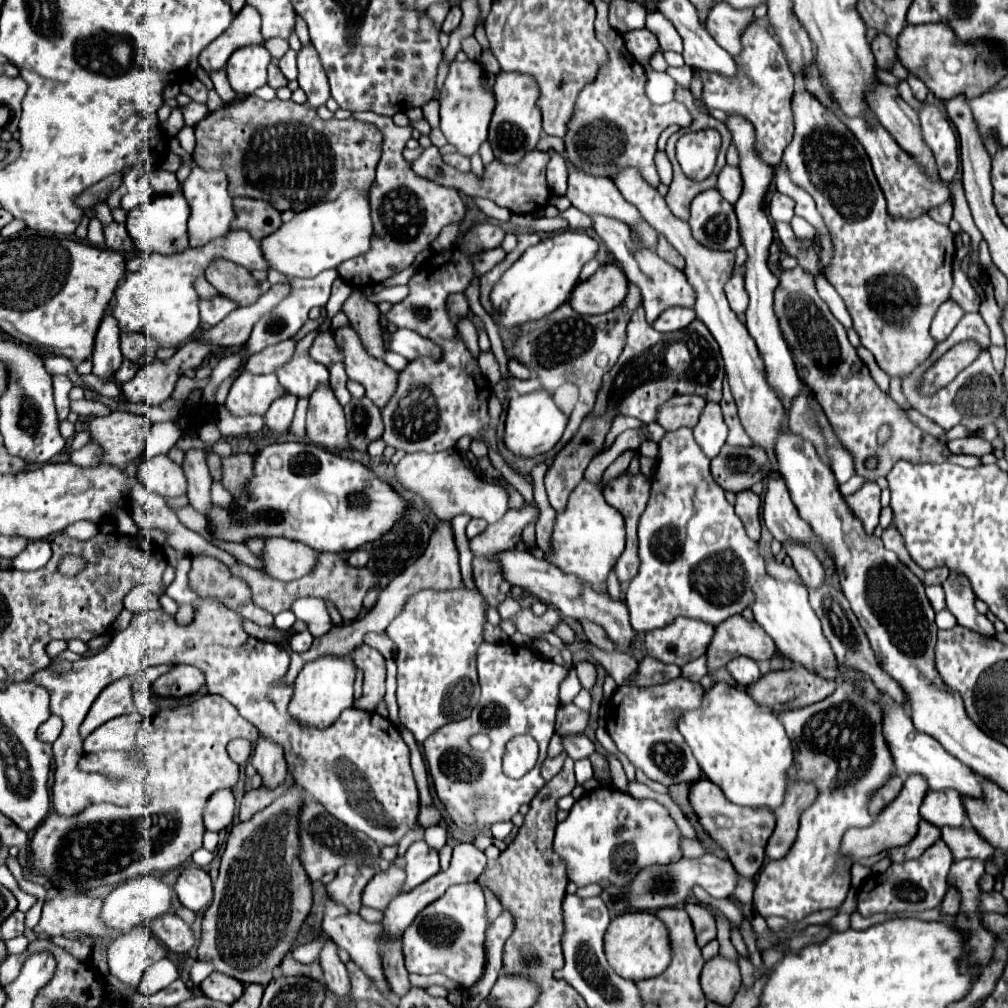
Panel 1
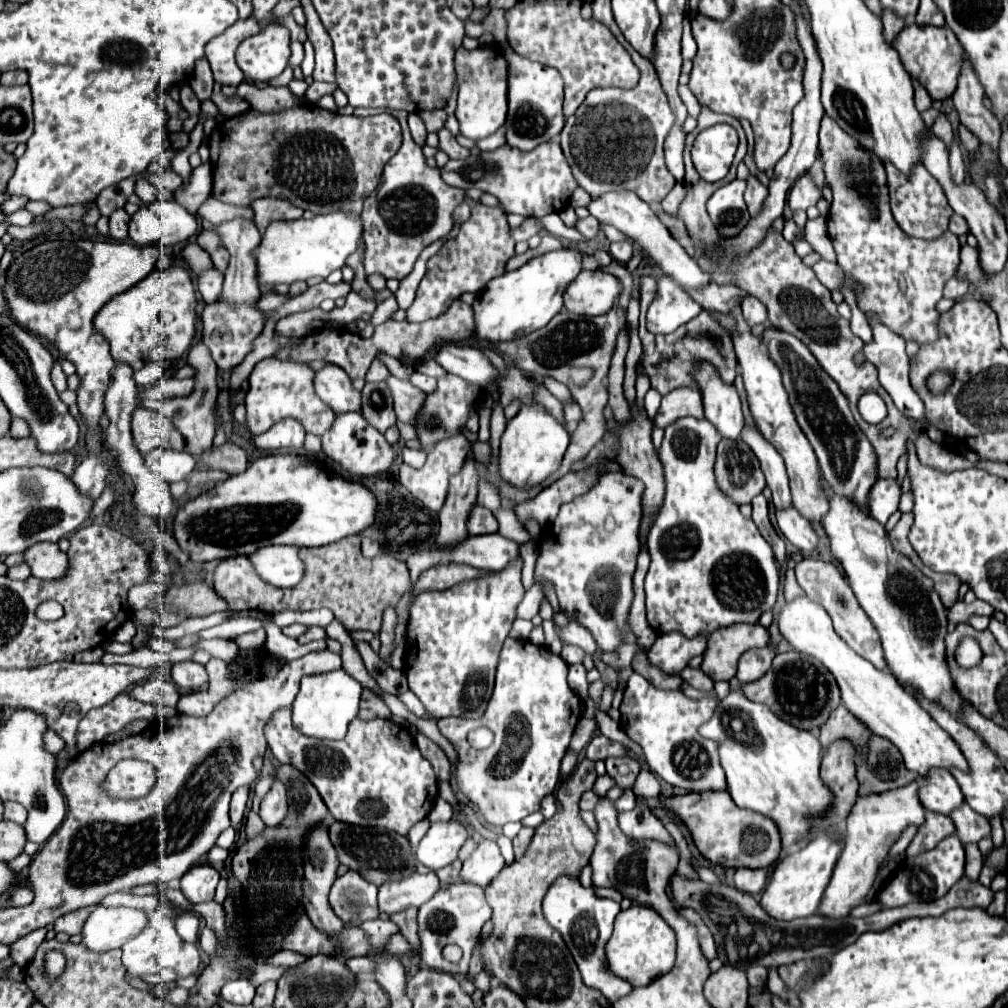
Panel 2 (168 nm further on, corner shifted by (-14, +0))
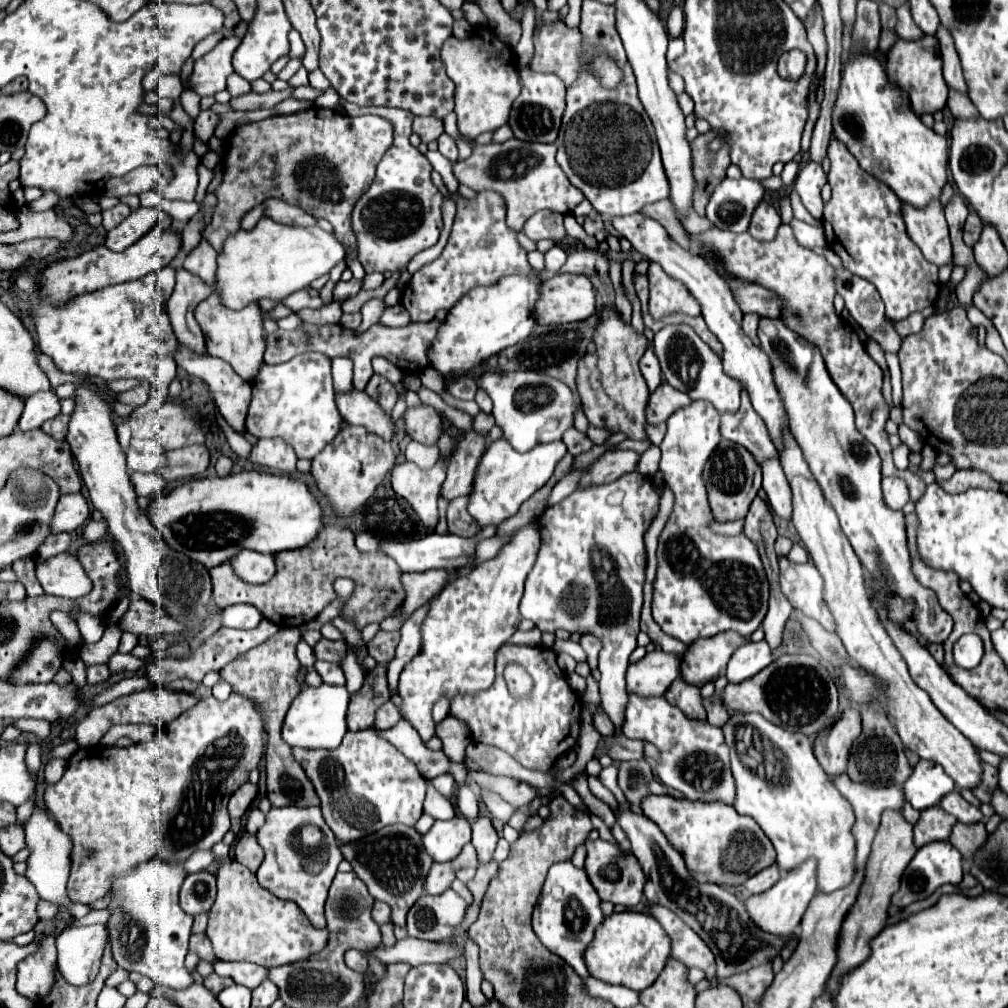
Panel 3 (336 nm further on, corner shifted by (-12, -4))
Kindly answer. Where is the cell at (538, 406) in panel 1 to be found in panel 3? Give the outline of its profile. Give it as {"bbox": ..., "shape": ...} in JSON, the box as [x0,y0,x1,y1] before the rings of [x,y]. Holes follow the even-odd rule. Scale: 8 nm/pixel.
{"bbox":[468,438,566,528],"shape":[[[504,438],[492,442],[478,464],[478,472],[468,502],[470,516],[476,520],[480,528],[498,526],[506,518],[514,516],[522,506],[522,502],[528,500],[536,490],[540,490],[550,480],[556,464],[564,458],[564,454],[566,454],[564,442],[550,442],[544,446],[536,446],[526,454],[514,452],[512,446],[504,442]]]}

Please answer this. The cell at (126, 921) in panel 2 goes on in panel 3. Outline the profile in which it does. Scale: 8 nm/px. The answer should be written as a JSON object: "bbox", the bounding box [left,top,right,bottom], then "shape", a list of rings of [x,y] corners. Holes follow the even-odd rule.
{"bbox":[58,924,108,986],"shape":[[[104,924],[66,928],[58,940],[58,970],[62,978],[72,986],[84,986],[92,982],[100,968],[100,958],[108,930]]]}

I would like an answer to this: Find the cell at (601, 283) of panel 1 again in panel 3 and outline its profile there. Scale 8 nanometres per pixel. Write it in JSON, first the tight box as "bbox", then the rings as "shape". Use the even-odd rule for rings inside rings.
{"bbox":[534,274,596,326],"shape":[[[554,274],[540,286],[534,318],[540,326],[586,320],[596,312],[594,286],[586,276]]]}

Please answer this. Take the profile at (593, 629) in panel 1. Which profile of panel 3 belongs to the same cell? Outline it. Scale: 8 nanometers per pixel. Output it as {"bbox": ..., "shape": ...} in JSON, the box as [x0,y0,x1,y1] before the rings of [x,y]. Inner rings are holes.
{"bbox":[664,678,706,722],"shape":[[[676,678],[676,682],[672,682],[672,686],[666,690],[664,698],[666,698],[670,704],[678,706],[690,720],[706,722],[704,698],[702,698],[698,686],[690,686],[690,684],[684,682],[682,678]]]}

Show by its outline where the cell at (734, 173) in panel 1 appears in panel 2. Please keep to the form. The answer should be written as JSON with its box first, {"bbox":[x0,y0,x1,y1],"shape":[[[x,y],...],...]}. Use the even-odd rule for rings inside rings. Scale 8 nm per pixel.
{"bbox":[744,176,768,216],"shape":[[[750,176],[746,182],[748,182],[748,186],[746,186],[746,192],[744,192],[744,200],[746,200],[748,212],[754,216],[754,214],[758,212],[758,206],[762,206],[768,190],[766,190],[766,186],[762,186],[762,184],[758,182],[758,178],[754,178],[754,176]]]}

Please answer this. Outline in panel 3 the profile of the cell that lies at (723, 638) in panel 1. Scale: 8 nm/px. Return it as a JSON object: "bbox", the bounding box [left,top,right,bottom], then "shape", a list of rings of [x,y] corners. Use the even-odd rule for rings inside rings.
{"bbox":[680,632,744,686],"shape":[[[724,632],[710,638],[694,640],[680,656],[680,676],[694,686],[704,686],[726,674],[726,664],[736,650],[744,644],[738,634]]]}

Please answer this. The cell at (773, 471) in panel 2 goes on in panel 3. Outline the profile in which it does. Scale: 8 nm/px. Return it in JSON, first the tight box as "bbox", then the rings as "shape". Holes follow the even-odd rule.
{"bbox":[720,390,778,464],"shape":[[[742,390],[740,408],[736,412],[724,412],[720,416],[720,434],[722,438],[742,444],[746,450],[750,450],[758,464],[760,458],[778,456],[762,418],[756,414],[756,410],[750,404],[746,390]]]}

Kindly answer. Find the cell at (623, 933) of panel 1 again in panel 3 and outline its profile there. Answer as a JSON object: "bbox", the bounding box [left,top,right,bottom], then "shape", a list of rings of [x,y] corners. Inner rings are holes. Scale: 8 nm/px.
{"bbox":[584,912,670,990],"shape":[[[620,912],[604,918],[600,926],[596,926],[594,938],[584,950],[584,964],[590,976],[614,984],[626,986],[630,990],[646,990],[658,978],[670,954],[670,938],[664,928],[644,912]]]}

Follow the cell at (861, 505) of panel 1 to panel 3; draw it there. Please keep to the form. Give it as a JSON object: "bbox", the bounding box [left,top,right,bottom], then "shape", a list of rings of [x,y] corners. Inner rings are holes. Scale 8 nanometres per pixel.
{"bbox":[882,476,908,510],"shape":[[[898,476],[882,478],[882,492],[884,492],[884,500],[886,500],[888,508],[892,508],[892,510],[900,510],[908,502],[906,482]]]}

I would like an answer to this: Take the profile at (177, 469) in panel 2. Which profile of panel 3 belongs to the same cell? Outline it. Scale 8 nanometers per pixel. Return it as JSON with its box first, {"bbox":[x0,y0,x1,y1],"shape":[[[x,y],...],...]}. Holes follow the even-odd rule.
{"bbox":[126,438,166,472],"shape":[[[132,438],[130,454],[126,452],[126,460],[130,470],[134,472],[156,472],[156,468],[166,464],[166,454],[156,440]]]}

